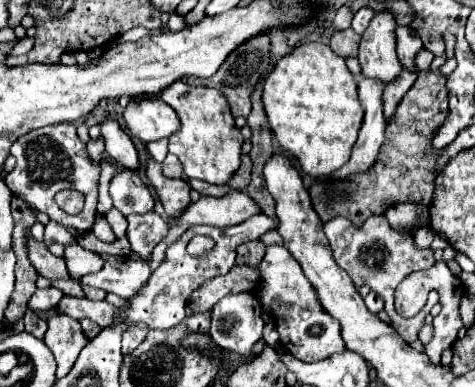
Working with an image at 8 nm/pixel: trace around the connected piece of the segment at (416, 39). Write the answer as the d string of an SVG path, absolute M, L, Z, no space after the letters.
M398 26L396 28L396 52L404 68L416 68L414 66L414 56L422 48L422 40L418 32L410 26Z

